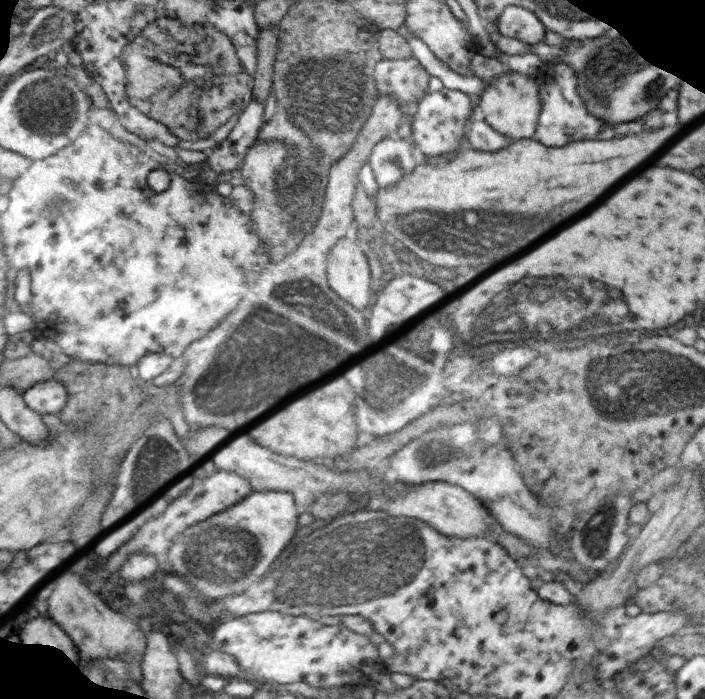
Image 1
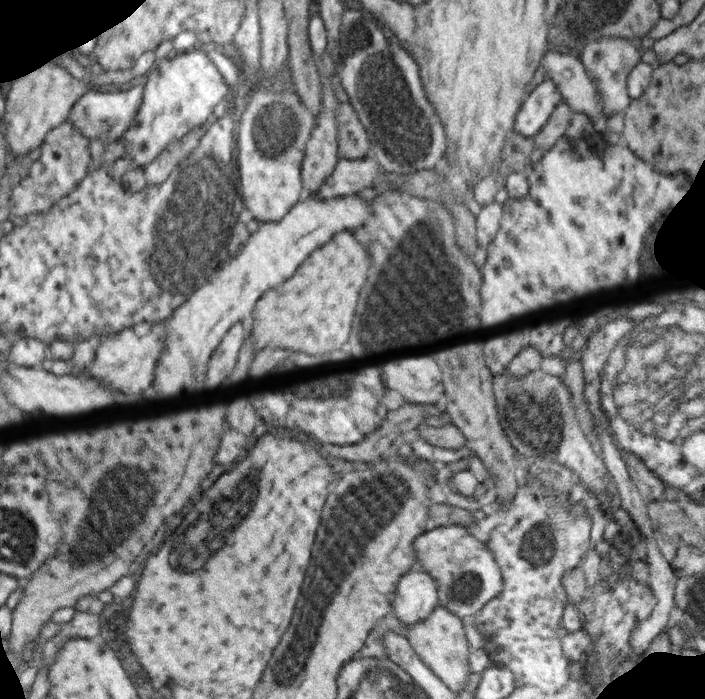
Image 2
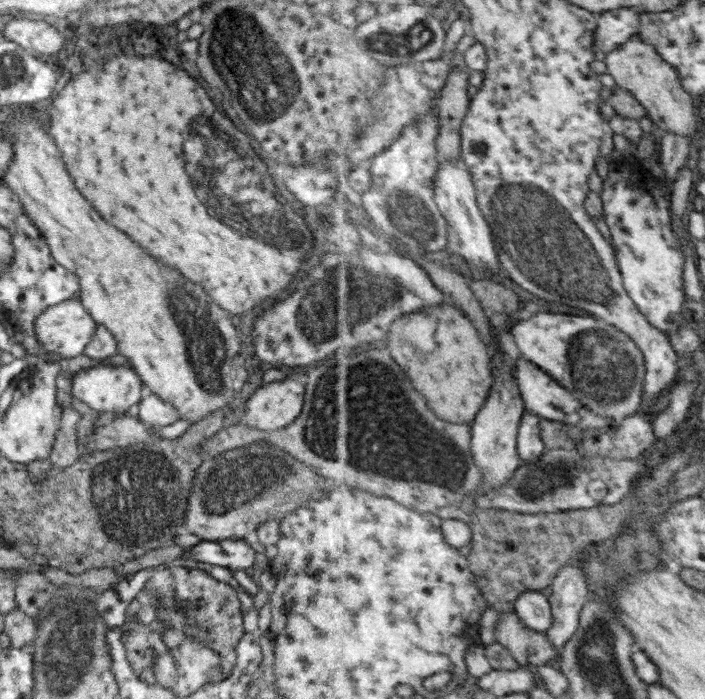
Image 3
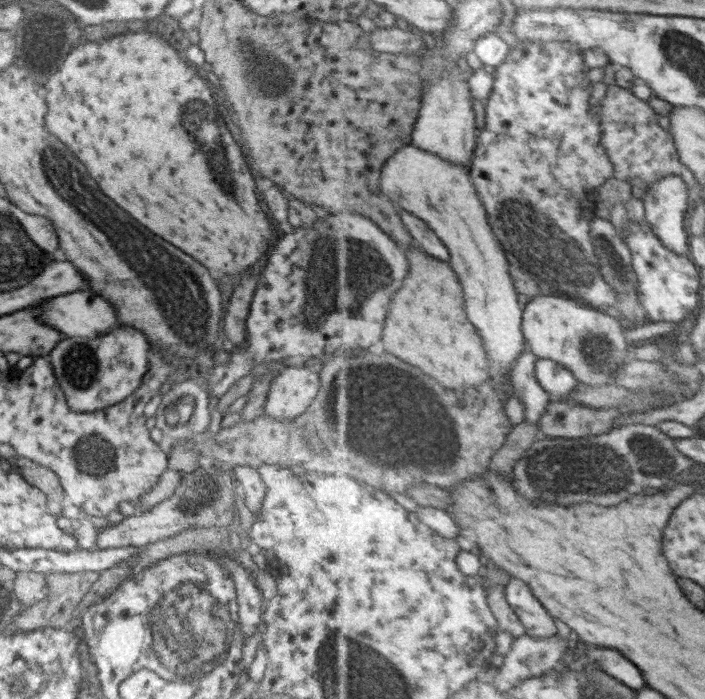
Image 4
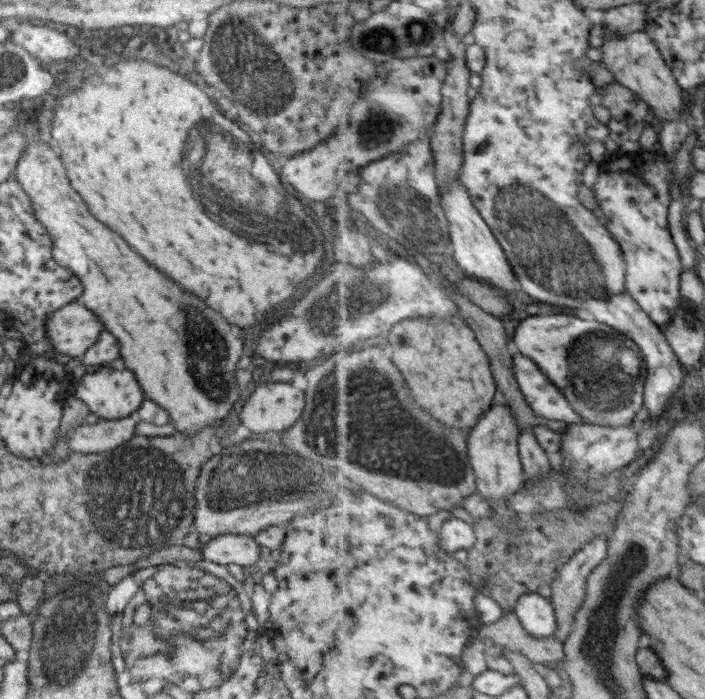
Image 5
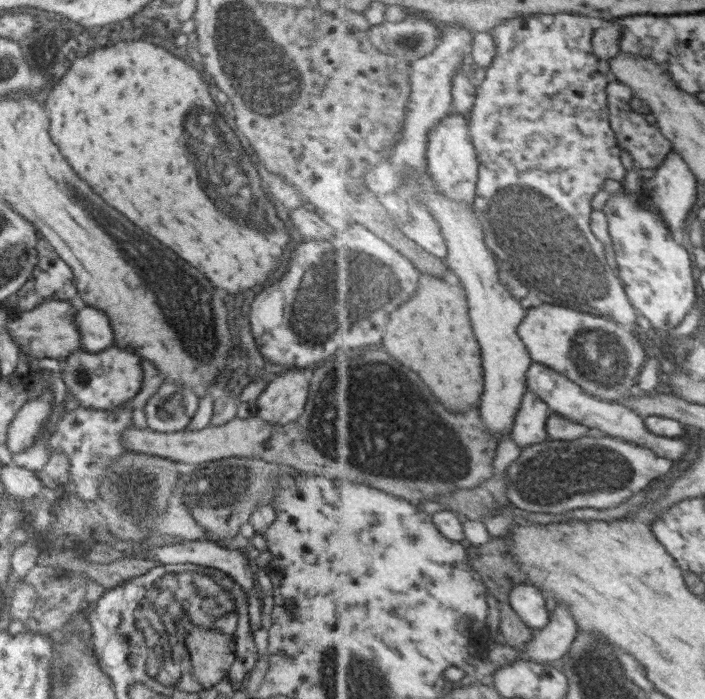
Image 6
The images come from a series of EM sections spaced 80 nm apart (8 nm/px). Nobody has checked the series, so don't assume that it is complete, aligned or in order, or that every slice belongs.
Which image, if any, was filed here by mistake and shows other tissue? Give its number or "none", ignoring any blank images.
none

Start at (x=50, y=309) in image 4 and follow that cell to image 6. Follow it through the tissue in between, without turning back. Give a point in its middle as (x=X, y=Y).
(x=96, y=336)

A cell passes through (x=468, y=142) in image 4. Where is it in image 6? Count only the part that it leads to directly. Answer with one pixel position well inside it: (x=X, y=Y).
(x=453, y=160)

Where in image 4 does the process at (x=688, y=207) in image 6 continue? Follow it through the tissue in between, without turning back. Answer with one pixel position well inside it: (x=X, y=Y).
(x=666, y=205)

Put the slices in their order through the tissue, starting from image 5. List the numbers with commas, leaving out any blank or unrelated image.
5, 3, 1, 6, 2, 4

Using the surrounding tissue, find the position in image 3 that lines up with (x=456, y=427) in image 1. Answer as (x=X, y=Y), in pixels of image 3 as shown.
(x=379, y=210)

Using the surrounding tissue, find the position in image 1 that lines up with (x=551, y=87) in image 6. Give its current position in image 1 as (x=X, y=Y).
(x=492, y=643)

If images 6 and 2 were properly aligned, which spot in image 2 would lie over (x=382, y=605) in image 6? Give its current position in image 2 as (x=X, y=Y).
(x=589, y=264)

